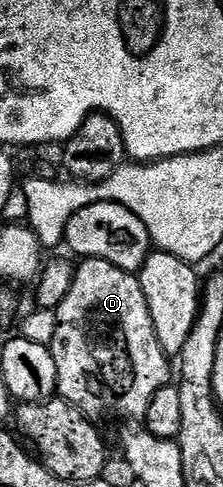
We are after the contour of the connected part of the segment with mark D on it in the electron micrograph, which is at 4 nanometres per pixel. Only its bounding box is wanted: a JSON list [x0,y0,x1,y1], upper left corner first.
[49,259,171,421]

